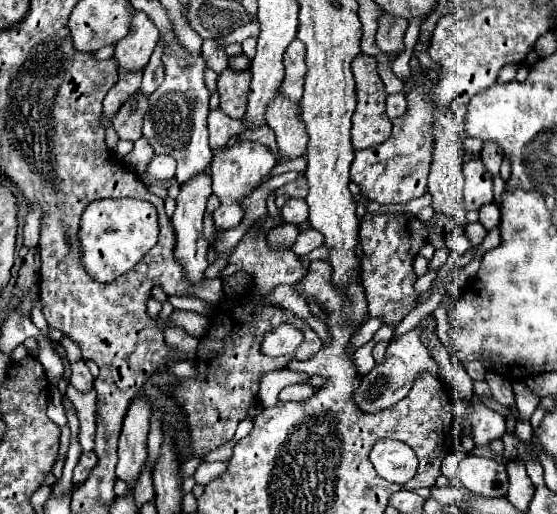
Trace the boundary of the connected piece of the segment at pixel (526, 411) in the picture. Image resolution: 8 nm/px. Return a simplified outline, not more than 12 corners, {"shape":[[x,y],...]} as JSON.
{"shape":[[513,382],[519,416],[529,420],[539,404],[539,396],[523,382]]}

